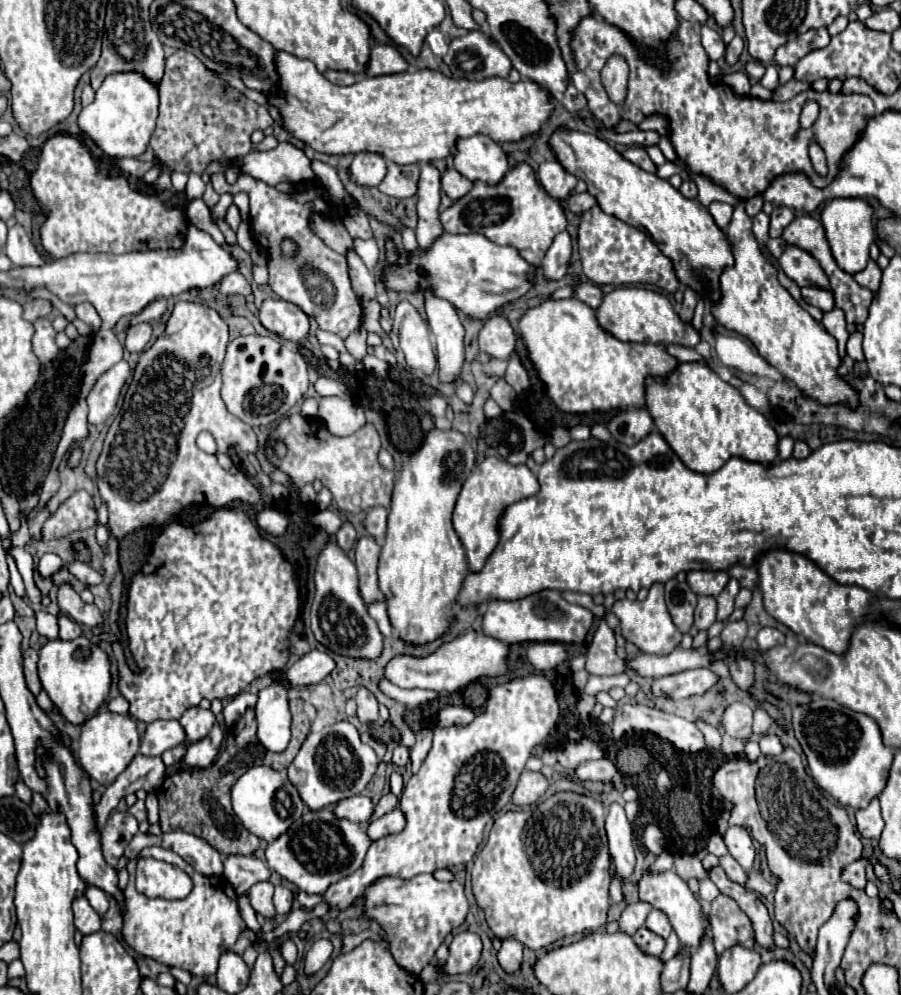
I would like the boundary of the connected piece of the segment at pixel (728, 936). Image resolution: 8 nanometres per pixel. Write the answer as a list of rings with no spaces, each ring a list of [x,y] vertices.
[[[726,895],[716,897],[710,905],[708,921],[710,921],[710,933],[718,955],[728,947],[744,945],[748,941],[750,941],[748,947],[754,947],[752,923],[732,897]]]

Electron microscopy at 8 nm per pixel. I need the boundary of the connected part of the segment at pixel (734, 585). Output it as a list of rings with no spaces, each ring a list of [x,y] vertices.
[[[730,579],[730,583],[724,587],[724,591],[716,597],[718,601],[718,615],[716,615],[716,621],[728,621],[728,617],[732,615],[734,611],[734,599],[740,591],[740,585],[736,579]]]

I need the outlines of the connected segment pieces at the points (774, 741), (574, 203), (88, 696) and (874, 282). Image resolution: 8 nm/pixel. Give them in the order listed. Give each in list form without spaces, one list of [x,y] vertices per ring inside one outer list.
[[[768,733],[768,735],[764,735],[764,737],[760,739],[760,749],[762,749],[764,755],[780,755],[784,747],[782,747],[782,741],[780,741],[778,735]]]
[[[572,193],[572,195],[564,201],[566,209],[572,211],[572,213],[576,213],[576,215],[584,213],[584,211],[590,209],[594,203],[596,203],[596,199],[594,199],[590,193],[580,193],[580,195],[578,195],[578,193]]]
[[[86,637],[72,641],[48,639],[38,651],[38,675],[42,689],[50,695],[60,713],[74,725],[84,723],[104,703],[110,689],[110,661],[106,653]]]
[[[868,261],[866,269],[862,269],[860,273],[854,273],[854,281],[856,281],[858,285],[870,289],[872,293],[878,291],[880,279],[882,279],[882,269],[876,265],[876,261]]]

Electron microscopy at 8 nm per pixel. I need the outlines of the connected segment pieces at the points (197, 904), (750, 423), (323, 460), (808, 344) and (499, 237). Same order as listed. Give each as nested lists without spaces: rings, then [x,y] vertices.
[[[146,847],[140,851],[140,857],[152,857],[180,867],[194,883],[192,891],[184,899],[150,899],[140,895],[134,887],[134,871],[138,859],[128,861],[130,881],[126,885],[126,911],[124,911],[124,939],[126,943],[140,955],[152,957],[168,967],[180,967],[190,971],[196,977],[214,975],[218,969],[218,959],[224,951],[228,951],[246,923],[240,917],[236,905],[236,893],[228,885],[224,877],[206,877],[196,873],[192,865],[188,865],[180,855],[164,847]]]
[[[680,363],[668,379],[648,379],[646,409],[682,463],[696,473],[714,473],[736,455],[766,467],[778,459],[778,435],[768,419],[704,363]]]
[[[290,415],[282,419],[276,429],[272,429],[270,439],[282,439],[288,447],[286,457],[278,459],[272,449],[266,445],[266,457],[274,463],[276,469],[288,473],[294,479],[294,485],[302,489],[306,483],[314,479],[322,481],[332,491],[340,511],[358,513],[368,511],[372,507],[390,507],[390,495],[394,487],[394,473],[380,467],[378,451],[380,451],[380,437],[372,425],[364,425],[354,435],[348,437],[334,437],[326,431],[326,427],[316,419],[304,419],[302,415]]]
[[[742,201],[734,205],[734,215],[726,235],[732,243],[736,263],[720,277],[722,299],[712,309],[716,321],[752,341],[760,357],[778,369],[784,379],[792,381],[804,397],[814,399],[820,405],[846,405],[856,409],[860,405],[860,395],[838,371],[840,355],[836,339],[778,283],[776,269],[758,247],[752,233],[752,221],[744,211]]]
[[[518,163],[506,173],[502,183],[490,187],[480,181],[474,189],[452,203],[444,213],[440,213],[440,223],[444,233],[480,233],[498,245],[514,245],[520,255],[540,271],[544,253],[552,245],[554,237],[566,229],[566,215],[560,201],[552,199],[536,181],[530,165]]]

